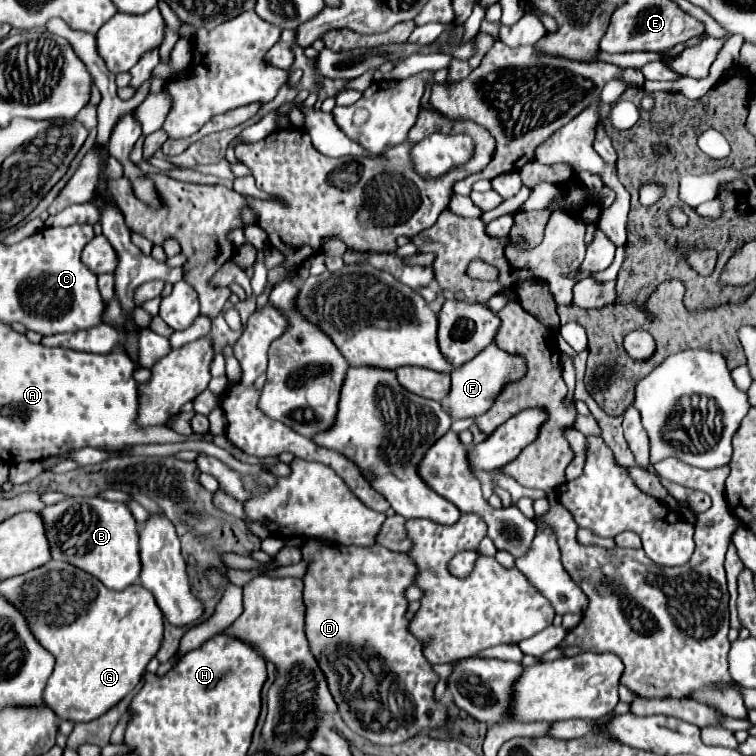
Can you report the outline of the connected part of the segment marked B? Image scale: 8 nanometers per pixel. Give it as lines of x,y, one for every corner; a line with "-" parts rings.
66,497
64,501
42,509
40,515
52,559
70,561
114,591
122,591
138,581
138,527
124,503
112,503
100,497

